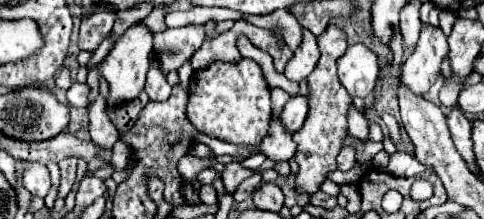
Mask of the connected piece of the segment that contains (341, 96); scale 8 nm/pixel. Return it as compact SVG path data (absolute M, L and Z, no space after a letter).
M328 25L328 29L318 37L318 47L320 47L320 61L316 69L308 77L308 117L304 125L294 133L296 141L296 163L298 163L298 175L296 175L296 191L302 195L314 195L320 185L326 181L328 173L336 169L336 155L342 149L344 137L348 133L348 107L352 103L352 97L348 91L338 83L336 75L336 61L344 55L348 49L348 37L346 33L336 27Z

